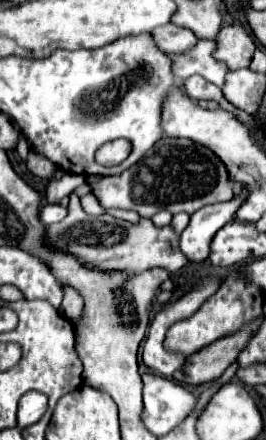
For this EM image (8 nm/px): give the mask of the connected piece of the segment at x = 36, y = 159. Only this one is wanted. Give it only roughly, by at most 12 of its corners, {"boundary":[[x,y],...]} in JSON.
{"boundary":[[31,149],[27,169],[37,177],[49,179],[55,165]]}

